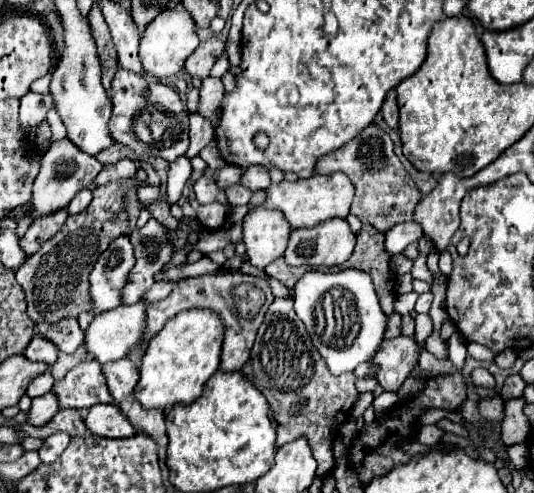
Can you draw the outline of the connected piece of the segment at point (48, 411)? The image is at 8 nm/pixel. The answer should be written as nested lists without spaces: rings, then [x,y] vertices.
[[[54,390],[46,392],[44,396],[38,396],[32,400],[32,408],[30,408],[30,424],[34,426],[44,426],[46,422],[50,422],[50,418],[60,410],[58,406],[58,398],[54,394]]]

